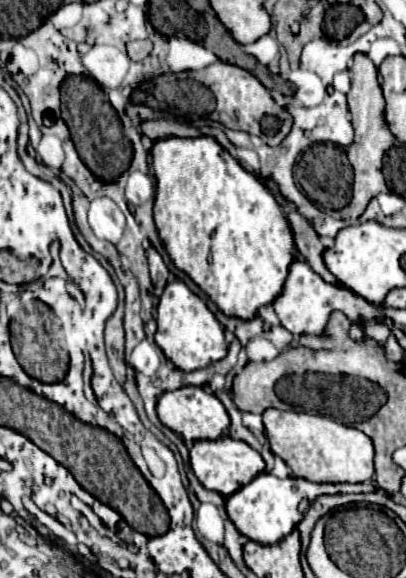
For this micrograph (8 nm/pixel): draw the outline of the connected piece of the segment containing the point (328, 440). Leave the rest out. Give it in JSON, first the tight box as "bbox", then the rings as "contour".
{"bbox":[262,408,374,484],"contour":[[[268,408],[262,418],[272,452],[280,456],[296,476],[330,484],[358,484],[374,478],[374,444],[364,432],[338,424],[338,420],[330,416],[305,411]]]}

